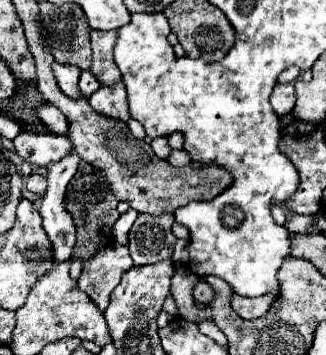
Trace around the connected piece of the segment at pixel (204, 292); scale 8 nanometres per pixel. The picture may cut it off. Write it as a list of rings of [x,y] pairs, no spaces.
[[[201,278],[195,288],[193,288],[193,298],[199,302],[199,304],[207,304],[211,298],[213,298],[213,290],[209,288],[209,284]]]

